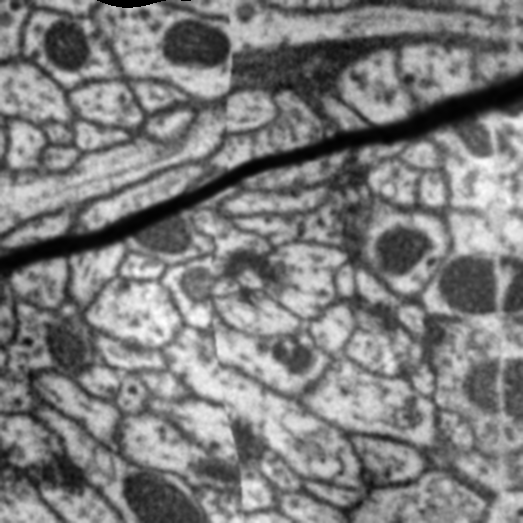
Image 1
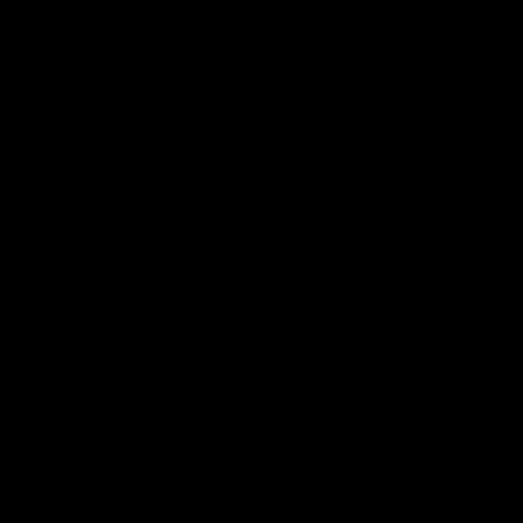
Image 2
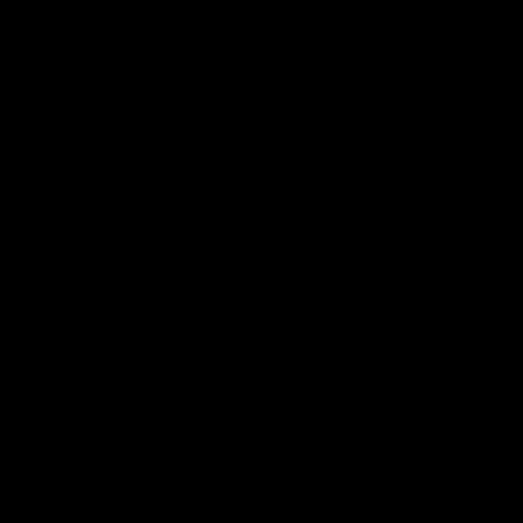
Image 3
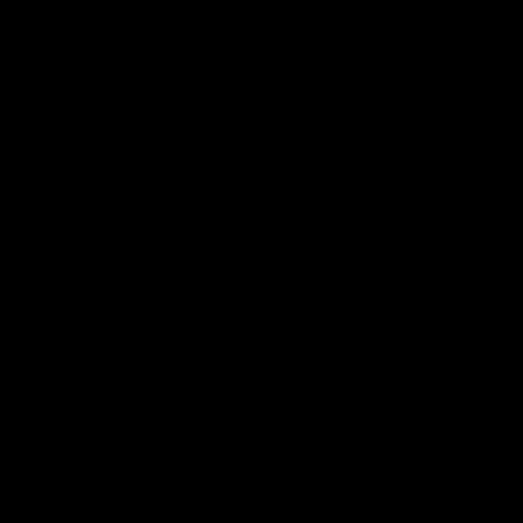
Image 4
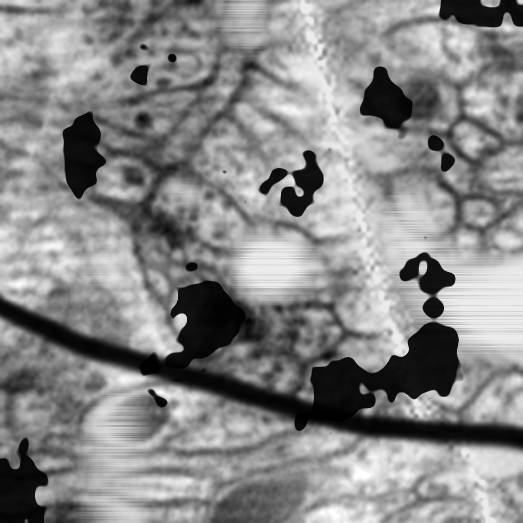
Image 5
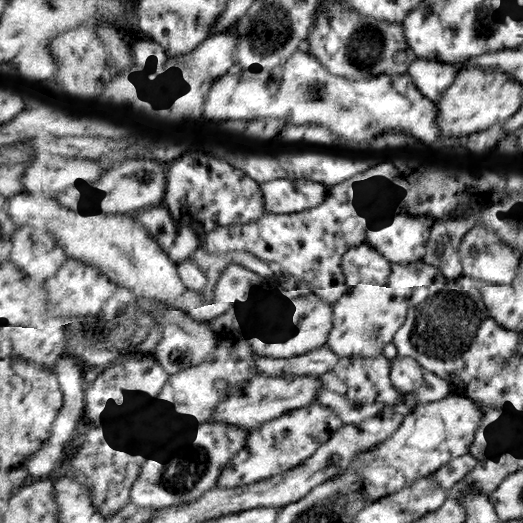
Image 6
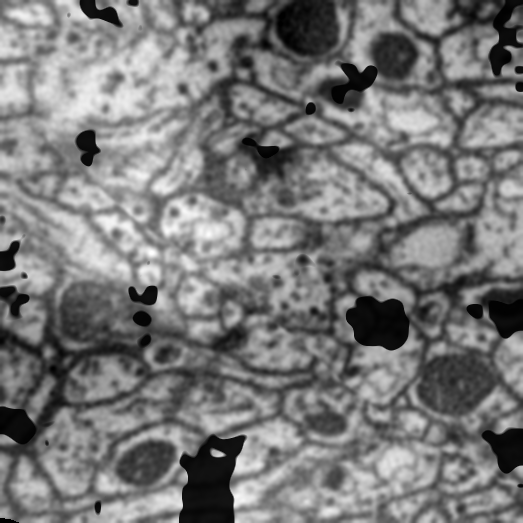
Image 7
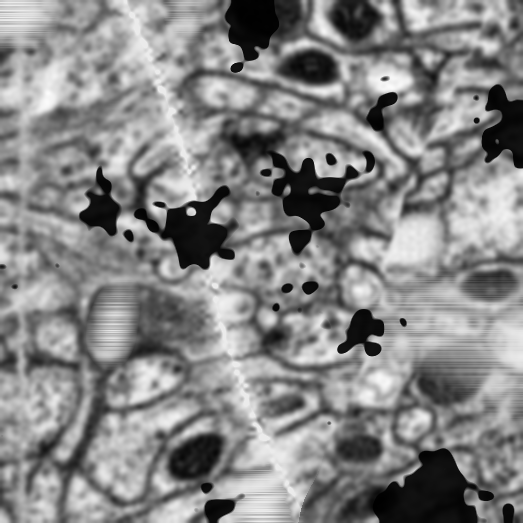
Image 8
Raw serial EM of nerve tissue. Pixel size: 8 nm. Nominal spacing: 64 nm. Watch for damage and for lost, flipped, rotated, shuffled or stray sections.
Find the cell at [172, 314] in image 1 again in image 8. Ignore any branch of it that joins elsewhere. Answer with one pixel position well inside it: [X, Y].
[379, 369]

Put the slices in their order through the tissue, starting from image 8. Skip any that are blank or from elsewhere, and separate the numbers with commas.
8, 7, 6, 5, 1

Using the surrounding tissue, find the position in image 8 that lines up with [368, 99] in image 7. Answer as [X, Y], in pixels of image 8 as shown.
[339, 69]

